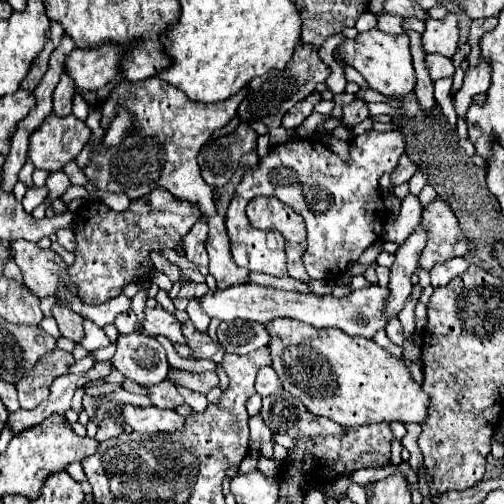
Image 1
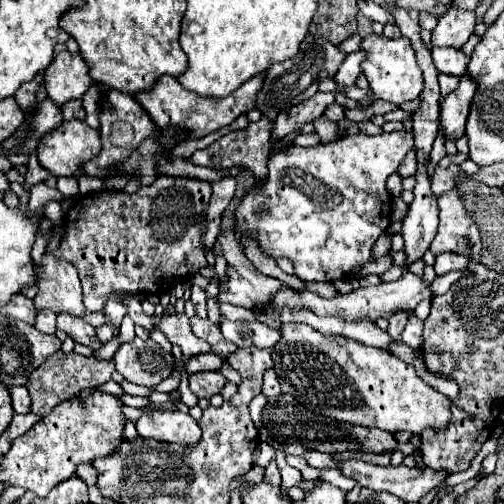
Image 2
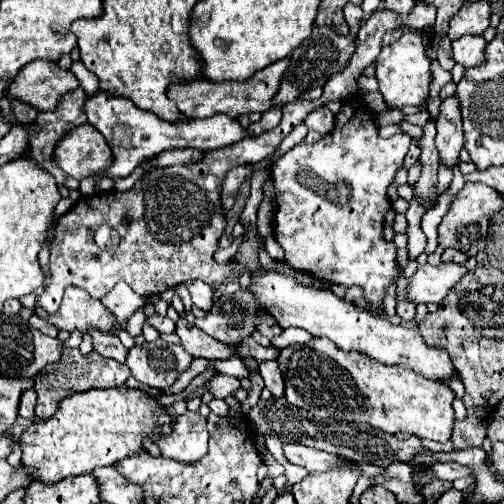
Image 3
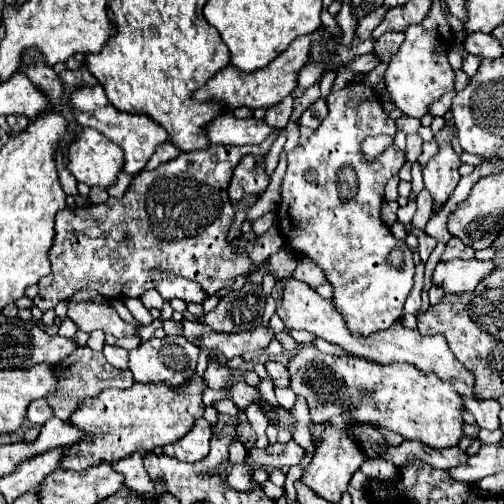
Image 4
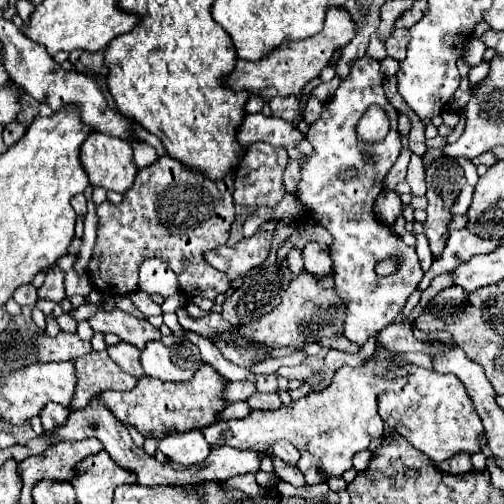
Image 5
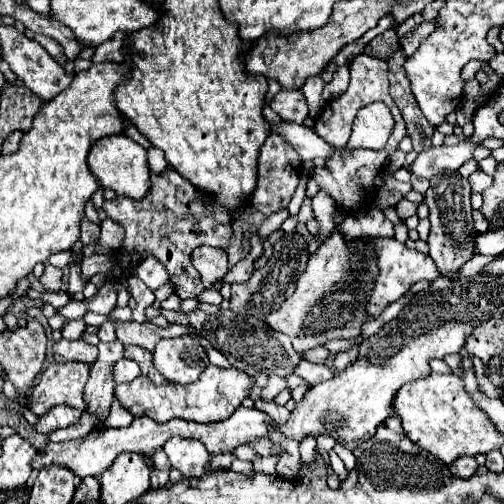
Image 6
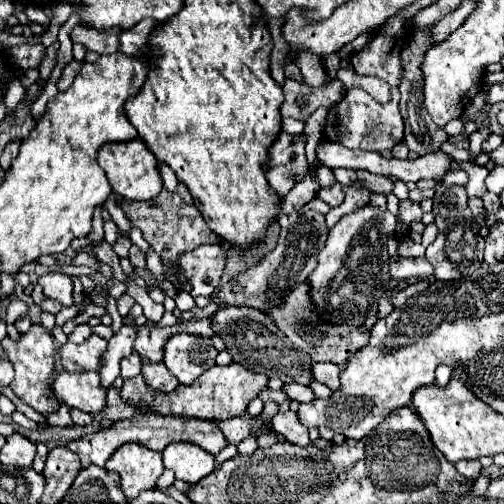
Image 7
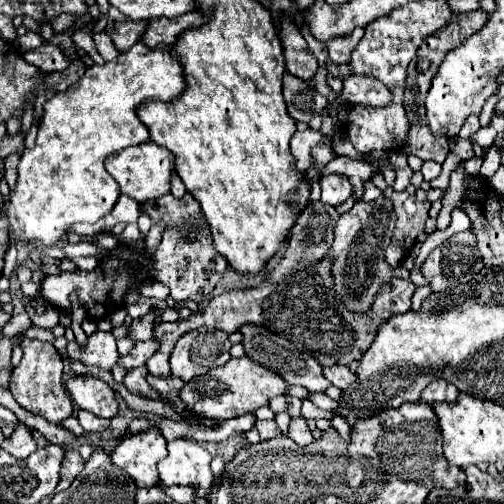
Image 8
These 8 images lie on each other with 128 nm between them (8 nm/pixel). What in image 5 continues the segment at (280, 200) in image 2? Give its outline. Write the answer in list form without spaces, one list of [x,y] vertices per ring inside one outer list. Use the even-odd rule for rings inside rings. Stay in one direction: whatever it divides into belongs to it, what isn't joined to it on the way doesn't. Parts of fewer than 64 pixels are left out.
[[[370,56],[356,60],[332,100],[324,104],[320,120],[316,120],[306,134],[314,152],[300,160],[300,182],[296,186],[296,198],[304,206],[306,216],[318,220],[318,224],[332,234],[332,246],[328,250],[336,284],[334,290],[346,302],[344,336],[360,346],[396,320],[408,296],[418,288],[424,276],[414,248],[406,246],[388,226],[380,224],[374,214],[374,200],[384,190],[382,182],[398,160],[402,148],[396,122],[398,112],[382,92],[382,78],[378,60]],[[372,104],[384,108],[388,114],[390,132],[376,146],[366,146],[358,140],[356,126]],[[364,152],[374,154],[374,164],[362,162]],[[390,256],[400,256],[400,270],[388,276],[378,276],[374,272],[376,262]]]

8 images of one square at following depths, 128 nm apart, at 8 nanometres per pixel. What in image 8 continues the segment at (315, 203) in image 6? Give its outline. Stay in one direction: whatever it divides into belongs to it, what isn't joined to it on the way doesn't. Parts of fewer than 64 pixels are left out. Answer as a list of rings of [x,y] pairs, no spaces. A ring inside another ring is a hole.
[[[324,176],[320,178],[320,188],[322,188],[322,202],[330,206],[346,202],[352,194],[352,186],[344,176]]]

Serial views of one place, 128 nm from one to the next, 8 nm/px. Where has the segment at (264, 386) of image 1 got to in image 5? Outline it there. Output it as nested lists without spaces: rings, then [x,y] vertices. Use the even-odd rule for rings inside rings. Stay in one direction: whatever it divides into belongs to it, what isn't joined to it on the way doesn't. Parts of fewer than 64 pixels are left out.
[[[298,364],[298,366],[284,366],[276,374],[278,376],[284,376],[288,380],[302,380],[304,382],[310,376],[314,376],[314,370],[310,366],[306,366],[306,364]]]

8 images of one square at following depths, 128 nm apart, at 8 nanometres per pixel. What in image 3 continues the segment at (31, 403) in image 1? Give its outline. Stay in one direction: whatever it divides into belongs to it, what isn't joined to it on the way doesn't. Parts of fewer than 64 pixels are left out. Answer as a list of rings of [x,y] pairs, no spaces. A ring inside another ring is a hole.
[[[64,348],[62,356],[56,364],[48,364],[44,366],[36,376],[34,376],[34,390],[38,394],[38,402],[36,402],[36,418],[40,420],[48,420],[54,416],[54,412],[58,410],[58,404],[62,398],[66,398],[68,394],[74,392],[86,392],[92,388],[120,388],[124,386],[126,378],[130,376],[128,366],[122,362],[116,362],[112,358],[104,358],[96,352],[90,352],[88,356],[80,354],[78,348]]]

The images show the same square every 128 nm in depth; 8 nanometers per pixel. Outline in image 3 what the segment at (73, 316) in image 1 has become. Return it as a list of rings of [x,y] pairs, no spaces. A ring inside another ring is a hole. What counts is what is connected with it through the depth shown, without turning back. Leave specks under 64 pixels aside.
[[[90,332],[90,338],[92,338],[94,350],[100,356],[114,358],[118,362],[124,362],[126,360],[128,350],[122,346],[122,342],[118,340],[118,336],[114,336],[114,334],[112,336],[104,336],[104,332]]]

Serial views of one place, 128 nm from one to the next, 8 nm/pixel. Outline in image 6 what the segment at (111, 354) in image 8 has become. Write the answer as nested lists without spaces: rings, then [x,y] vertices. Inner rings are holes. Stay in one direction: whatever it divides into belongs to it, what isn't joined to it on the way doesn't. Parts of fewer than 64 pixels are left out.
[[[58,340],[52,346],[52,356],[56,362],[70,362],[70,360],[78,360],[78,362],[86,362],[92,364],[96,362],[98,356],[98,348],[86,344],[84,340]]]

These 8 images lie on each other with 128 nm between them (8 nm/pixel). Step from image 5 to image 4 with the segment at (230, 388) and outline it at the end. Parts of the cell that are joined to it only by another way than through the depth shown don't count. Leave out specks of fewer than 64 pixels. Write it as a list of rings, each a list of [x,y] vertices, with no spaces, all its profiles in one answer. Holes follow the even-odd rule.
[[[206,388],[206,390],[202,392],[202,402],[204,402],[204,406],[212,406],[212,402],[216,402],[216,400],[220,400],[220,398],[228,398],[226,390],[210,390],[210,388]]]

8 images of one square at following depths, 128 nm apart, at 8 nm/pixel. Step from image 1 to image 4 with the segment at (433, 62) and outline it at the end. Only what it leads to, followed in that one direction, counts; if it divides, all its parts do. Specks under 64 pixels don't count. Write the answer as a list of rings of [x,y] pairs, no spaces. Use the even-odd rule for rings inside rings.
[[[468,34],[464,40],[464,50],[472,56],[480,56],[480,58],[498,58],[502,56],[502,46],[500,42],[490,36],[490,34]]]

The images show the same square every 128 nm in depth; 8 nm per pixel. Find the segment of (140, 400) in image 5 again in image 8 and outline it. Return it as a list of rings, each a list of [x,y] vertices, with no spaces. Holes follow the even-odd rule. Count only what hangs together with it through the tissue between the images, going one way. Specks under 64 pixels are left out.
[[[244,356],[244,358],[232,358],[224,366],[214,368],[212,372],[198,376],[192,382],[184,382],[184,386],[180,390],[180,398],[186,406],[186,410],[190,410],[190,412],[196,412],[200,416],[214,418],[214,420],[228,420],[228,418],[236,418],[236,416],[254,412],[260,406],[266,406],[272,396],[284,394],[286,388],[288,388],[288,384],[280,376],[276,376],[272,370],[268,370]],[[145,365],[136,368],[136,370],[130,370],[130,372],[124,376],[124,386],[126,386],[132,394],[152,398],[152,400],[160,400],[160,402],[168,404],[168,400],[164,400],[162,396],[158,396],[156,390],[152,390],[146,380],[147,374],[148,370]]]

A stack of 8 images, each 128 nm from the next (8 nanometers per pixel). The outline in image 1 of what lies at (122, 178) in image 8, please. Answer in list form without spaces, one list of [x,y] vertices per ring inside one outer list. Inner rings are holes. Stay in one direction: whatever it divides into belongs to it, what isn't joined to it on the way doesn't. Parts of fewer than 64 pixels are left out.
[[[50,114],[34,132],[28,144],[28,158],[36,168],[62,170],[68,160],[74,160],[90,140],[90,128],[74,118]]]

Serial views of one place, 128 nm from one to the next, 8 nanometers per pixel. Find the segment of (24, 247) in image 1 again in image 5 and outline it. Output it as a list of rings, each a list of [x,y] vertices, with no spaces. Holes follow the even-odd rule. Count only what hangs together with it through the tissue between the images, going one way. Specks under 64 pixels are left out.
[[[114,308],[112,312],[96,312],[94,316],[88,318],[88,324],[94,332],[102,332],[102,334],[112,332],[120,340],[140,350],[146,346],[148,340],[161,338],[160,330],[154,328],[148,320],[138,320],[120,308]]]

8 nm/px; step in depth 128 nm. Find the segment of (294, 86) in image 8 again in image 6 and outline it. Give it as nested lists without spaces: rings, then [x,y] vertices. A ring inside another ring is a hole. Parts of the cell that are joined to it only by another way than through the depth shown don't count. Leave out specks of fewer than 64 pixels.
[[[342,64],[336,68],[332,82],[328,84],[328,100],[338,98],[346,88],[348,88],[348,64]],[[280,90],[274,100],[270,102],[270,108],[282,118],[296,124],[302,124],[308,116],[308,106],[300,90]]]

